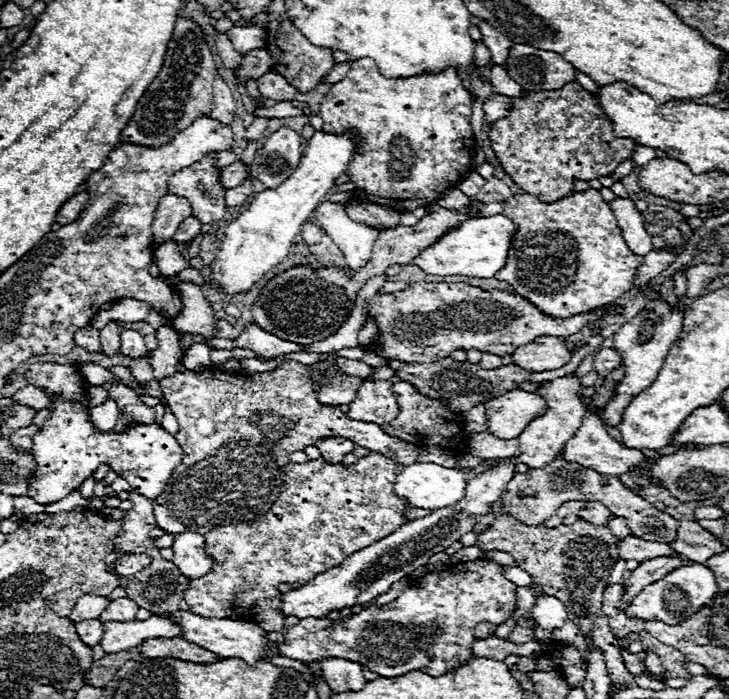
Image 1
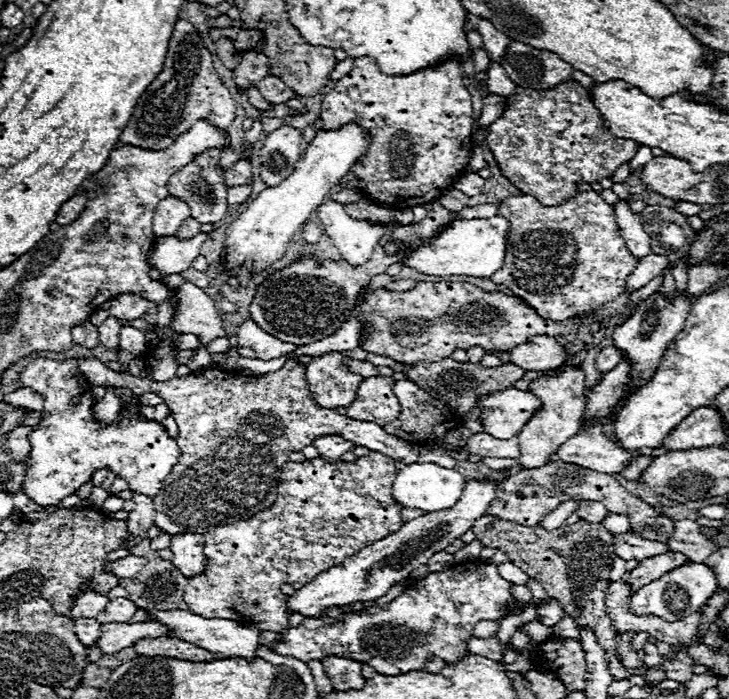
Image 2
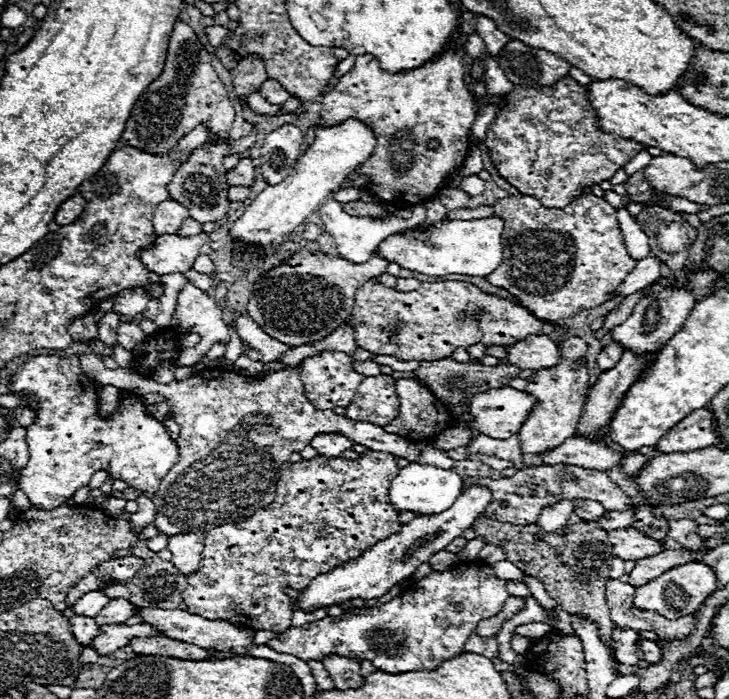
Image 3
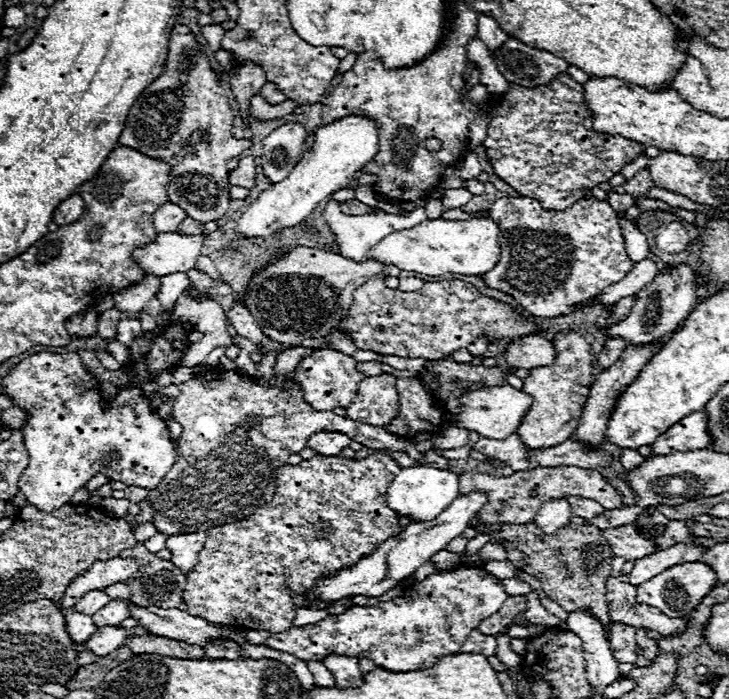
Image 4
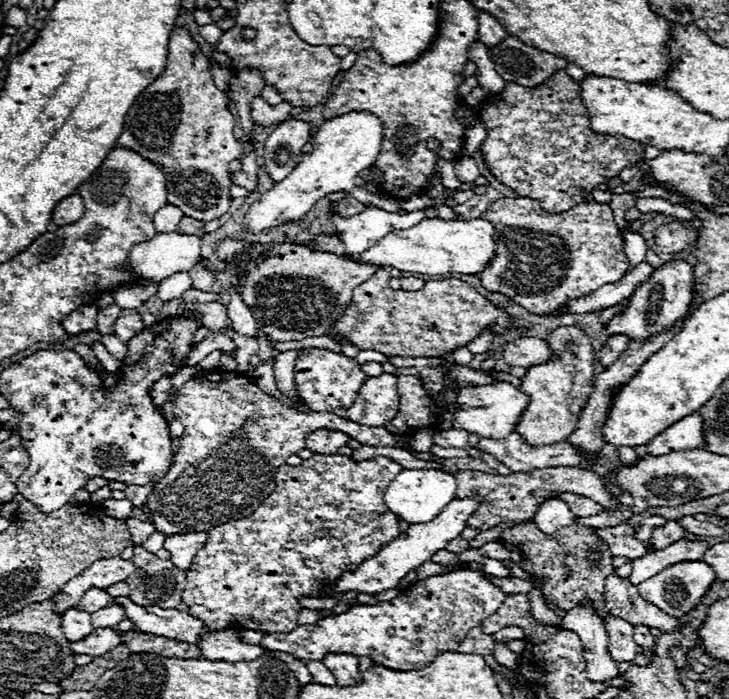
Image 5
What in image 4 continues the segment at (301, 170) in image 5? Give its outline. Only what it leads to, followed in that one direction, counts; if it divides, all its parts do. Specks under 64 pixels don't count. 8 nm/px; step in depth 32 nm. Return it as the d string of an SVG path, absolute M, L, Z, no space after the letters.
M346 116L342 120L334 120L330 124L322 124L316 132L314 132L316 140L312 144L312 148L308 152L302 154L302 160L294 166L294 170L290 172L288 178L284 178L282 182L278 184L272 184L268 190L264 190L258 200L254 200L250 204L250 208L242 214L242 218L238 220L238 230L244 234L244 236L272 236L274 232L286 228L286 226L296 226L300 224L316 206L320 200L328 198L328 194L332 192L338 192L342 188L354 189L356 199L362 203L375 207L390 214L398 214L401 210L401 205L398 202L381 200L376 193L373 192L371 187L355 187L352 186L354 182L354 174L358 170L362 170L374 156L376 156L376 150L378 150L378 142L380 142L380 136L378 136L378 124L374 120L370 120L368 116Z

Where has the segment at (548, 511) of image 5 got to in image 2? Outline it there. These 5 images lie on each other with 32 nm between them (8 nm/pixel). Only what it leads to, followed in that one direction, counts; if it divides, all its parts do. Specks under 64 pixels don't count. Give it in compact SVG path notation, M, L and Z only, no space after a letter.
M566 500L566 502L562 502L558 508L554 508L554 512L546 514L546 516L540 520L540 526L546 528L548 532L550 532L550 530L556 530L556 528L564 526L564 524L566 524L566 518L568 518L570 514L574 514L576 510L578 510L578 504L576 504L574 500Z

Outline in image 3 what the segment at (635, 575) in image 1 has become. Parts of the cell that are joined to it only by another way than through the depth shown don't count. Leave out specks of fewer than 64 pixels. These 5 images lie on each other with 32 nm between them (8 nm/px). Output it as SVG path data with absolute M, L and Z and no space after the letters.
M668 548L668 550L660 552L660 554L636 560L634 570L628 574L630 576L628 582L638 588L638 586L646 584L648 580L660 576L662 572L666 572L666 570L678 566L678 564L686 564L690 560L694 560L694 556L688 550L672 550L672 548Z

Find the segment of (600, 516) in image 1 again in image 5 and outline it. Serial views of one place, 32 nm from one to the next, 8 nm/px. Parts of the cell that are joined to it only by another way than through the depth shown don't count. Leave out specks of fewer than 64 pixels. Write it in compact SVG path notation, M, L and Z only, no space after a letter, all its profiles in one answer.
M558 494L558 496L550 496L550 498L558 498L558 500L566 500L566 504L570 504L570 510L572 514L576 514L578 518L588 518L588 516L594 516L594 514L600 514L602 512L602 506L586 496L578 496L578 494Z

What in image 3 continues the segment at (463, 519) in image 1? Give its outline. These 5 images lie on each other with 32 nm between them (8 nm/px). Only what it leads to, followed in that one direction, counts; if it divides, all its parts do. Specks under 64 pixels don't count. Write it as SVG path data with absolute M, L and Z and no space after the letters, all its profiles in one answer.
M472 486L466 492L462 492L462 496L458 496L454 506L450 506L446 512L440 512L440 514L434 514L434 516L428 516L428 518L414 518L412 522L402 526L402 530L398 534L374 544L370 550L366 550L356 560L344 564L342 568L334 568L328 574L318 576L300 594L300 600L296 602L296 608L312 612L312 610L328 608L332 604L340 604L340 602L352 600L352 598L370 600L370 598L384 596L392 586L396 586L396 582L414 574L420 564L428 562L436 552L444 550L454 538L462 536L462 532L466 528L470 528L472 522L484 512L490 498L492 498L492 494L490 494L488 488Z

